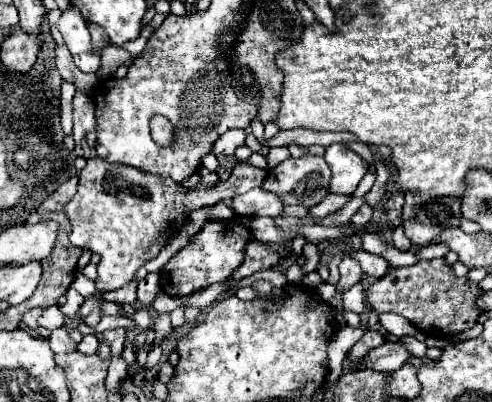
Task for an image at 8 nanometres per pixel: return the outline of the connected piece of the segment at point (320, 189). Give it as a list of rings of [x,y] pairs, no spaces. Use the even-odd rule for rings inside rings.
[[[322,156],[288,158],[268,172],[262,188],[278,194],[286,206],[316,206],[328,196],[330,178],[330,168]]]

